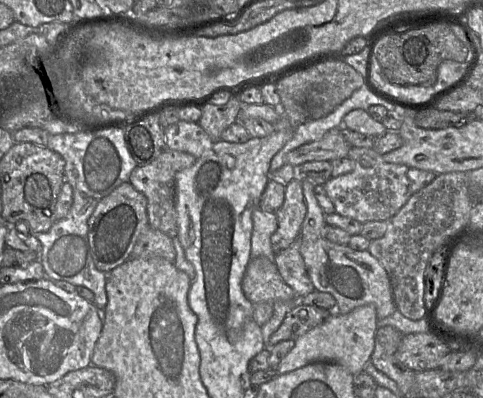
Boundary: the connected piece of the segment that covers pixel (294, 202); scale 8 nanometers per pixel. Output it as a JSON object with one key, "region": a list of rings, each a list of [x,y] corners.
{"region":[[[296,177],[286,183],[284,202],[276,213],[278,227],[271,236],[275,253],[288,248],[299,237],[306,213],[302,177]]]}

